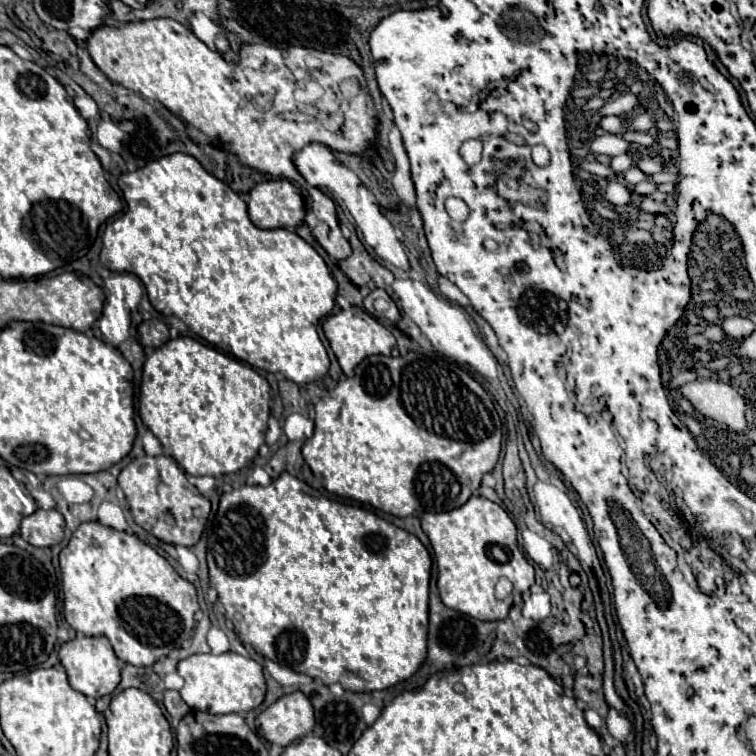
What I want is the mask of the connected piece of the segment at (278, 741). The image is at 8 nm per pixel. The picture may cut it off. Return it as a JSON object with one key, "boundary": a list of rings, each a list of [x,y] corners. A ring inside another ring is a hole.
{"boundary":[[[295,691],[279,697],[273,705],[263,709],[257,715],[257,723],[261,737],[269,743],[285,747],[311,733],[315,725],[313,705],[301,691]]]}

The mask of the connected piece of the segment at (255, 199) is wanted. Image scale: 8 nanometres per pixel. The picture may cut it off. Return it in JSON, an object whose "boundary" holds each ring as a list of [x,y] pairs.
{"boundary":[[[287,179],[257,183],[249,193],[247,207],[251,221],[261,229],[295,229],[305,217],[301,191]]]}

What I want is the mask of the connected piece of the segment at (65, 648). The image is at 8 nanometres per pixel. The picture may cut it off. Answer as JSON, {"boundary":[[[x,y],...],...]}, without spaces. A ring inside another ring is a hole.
{"boundary":[[[79,637],[69,643],[63,643],[59,649],[59,659],[67,671],[71,687],[87,697],[99,699],[103,695],[109,695],[121,681],[119,659],[117,659],[109,639],[105,639],[105,637]]]}

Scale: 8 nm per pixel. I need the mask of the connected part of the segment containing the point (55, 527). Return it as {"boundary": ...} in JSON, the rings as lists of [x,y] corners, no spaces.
{"boundary":[[[37,509],[21,523],[21,537],[35,547],[53,547],[63,541],[65,519],[57,509]]]}

